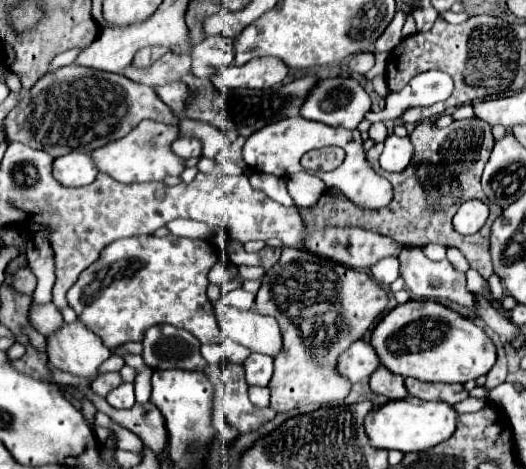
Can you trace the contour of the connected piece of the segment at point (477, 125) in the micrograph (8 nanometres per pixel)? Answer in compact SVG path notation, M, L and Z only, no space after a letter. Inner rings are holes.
M477 117L465 119L465 121L453 121L453 123L451 123L449 127L445 127L445 129L437 129L433 123L421 123L421 125L415 127L415 131L409 135L409 139L411 139L411 143L413 143L413 157L411 157L409 167L405 167L405 169L399 171L399 173L387 173L387 171L383 171L383 169L375 163L375 153L371 151L371 165L375 167L375 171L377 171L381 177L385 177L385 179L393 185L393 201L391 201L387 207L381 207L381 209L377 209L377 211L373 211L373 209L361 209L361 207L355 207L355 205L349 207L349 199L347 199L343 193L337 193L337 191L331 191L331 189L329 189L329 191L325 191L325 193L321 195L321 199L319 199L313 207L309 207L309 209L299 209L301 219L303 219L303 225L305 225L309 231L317 231L317 229L325 229L325 227L359 227L359 229L367 229L367 231L373 231L373 233L379 233L379 235L387 235L387 237L391 237L395 243L399 243L401 247L425 247L425 245L429 245L429 243L439 243L439 245L443 245L443 247L457 247L457 249L461 249L461 253L469 259L471 267L477 269L485 279L489 279L491 273L493 273L493 263L491 263L491 253L489 253L489 235L491 235L491 225L493 225L493 221L501 215L501 207L497 207L495 203L489 203L489 199L487 199L485 193L481 191L481 183L479 183L479 181L481 181L483 167L485 167L485 163L487 163L487 159L489 159L489 155L491 155L493 145L495 145L495 139L493 139L493 135L491 135L491 125L485 123L485 121L481 121L481 119L477 119ZM467 199L483 199L483 201L489 203L489 207L491 207L491 215L489 215L485 227L483 227L479 233L475 233L475 235L459 235L459 233L453 229L453 225L451 225L451 219L453 219L453 215L457 213L459 205L461 205L463 201L467 201Z

